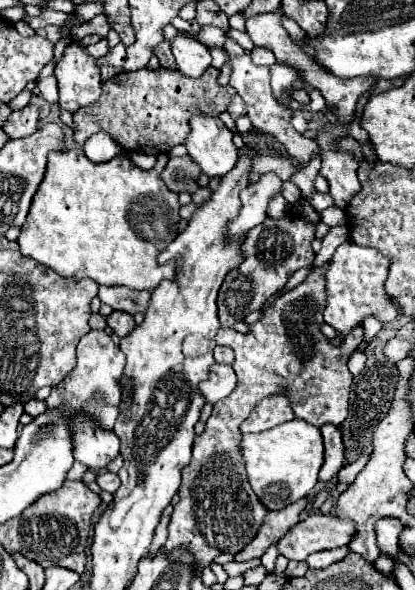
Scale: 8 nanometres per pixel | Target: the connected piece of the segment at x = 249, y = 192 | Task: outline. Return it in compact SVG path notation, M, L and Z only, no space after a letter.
M274 172L260 174L260 180L256 184L250 184L240 192L242 208L240 214L228 222L228 236L234 242L242 240L254 226L262 224L268 218L266 210L270 200L280 192L282 192L282 180L278 178L278 174Z

